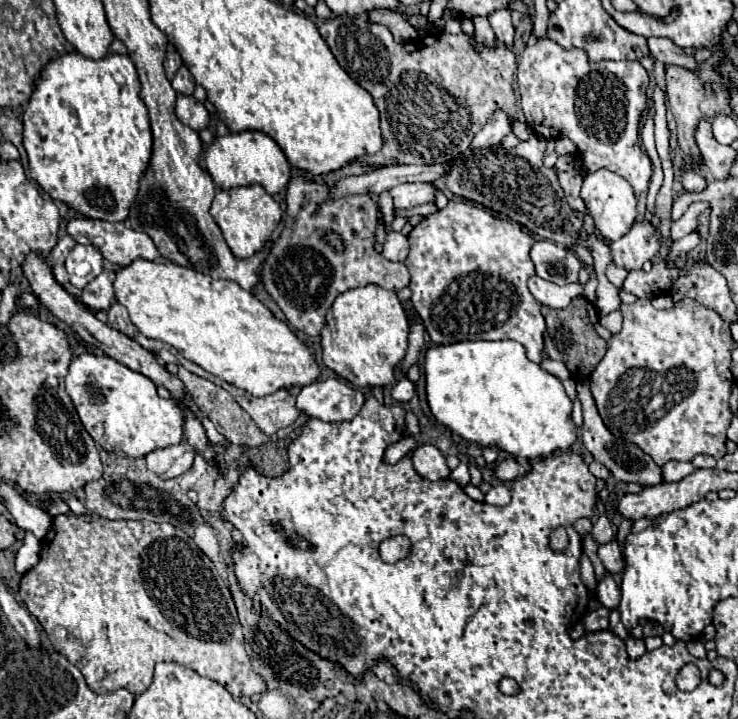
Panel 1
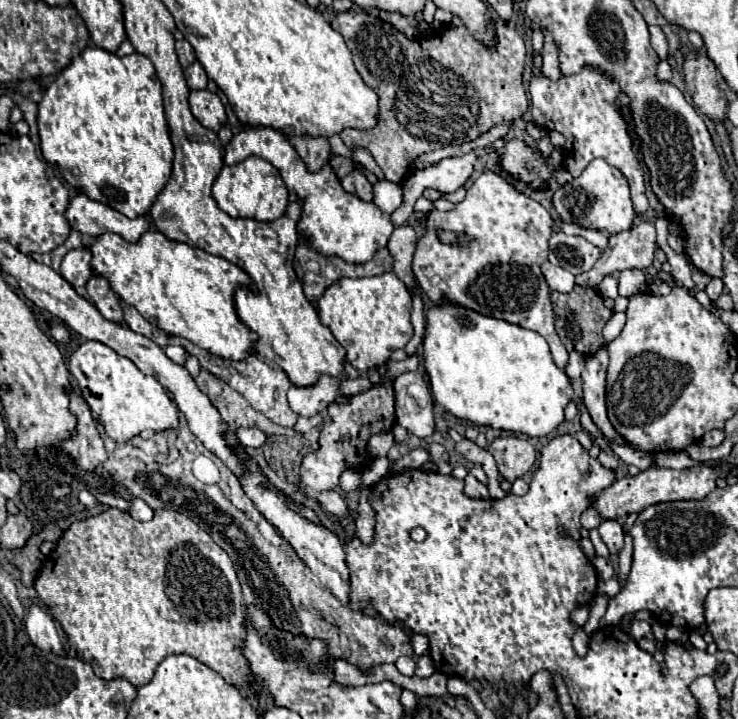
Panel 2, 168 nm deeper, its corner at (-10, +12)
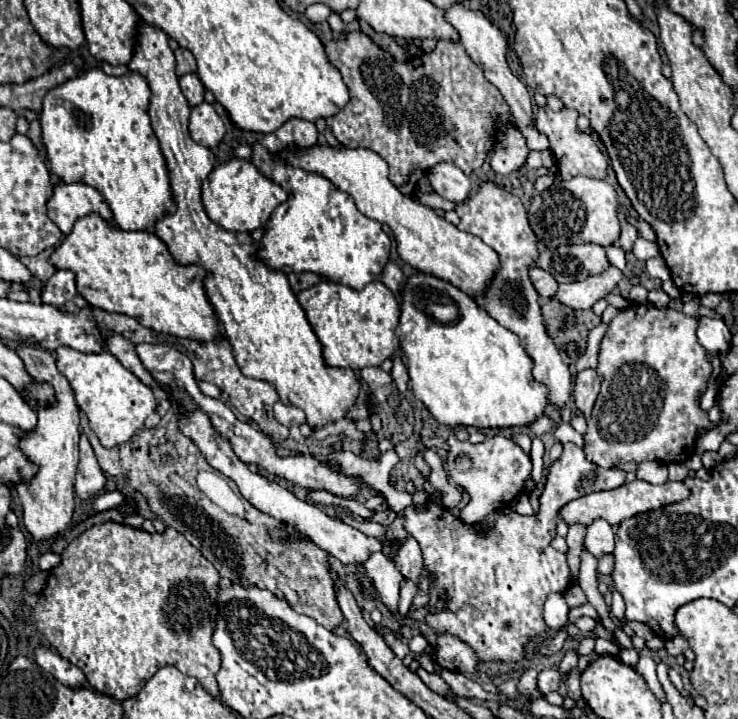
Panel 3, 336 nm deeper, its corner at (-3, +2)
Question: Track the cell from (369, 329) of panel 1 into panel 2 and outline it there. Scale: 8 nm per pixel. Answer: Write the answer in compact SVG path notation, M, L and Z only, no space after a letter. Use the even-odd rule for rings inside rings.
M385 272L385 274L373 276L373 278L341 278L327 288L327 292L321 296L317 306L319 306L321 324L331 330L331 334L337 338L337 342L345 348L347 362L353 368L357 368L359 372L367 372L371 368L387 364L393 350L405 348L413 336L413 326L409 320L411 294L409 294L407 286L393 272Z

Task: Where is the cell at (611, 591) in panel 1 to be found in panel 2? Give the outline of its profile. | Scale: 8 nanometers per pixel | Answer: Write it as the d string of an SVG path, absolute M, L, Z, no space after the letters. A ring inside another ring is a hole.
M617 578L601 580L601 582L599 582L599 586L597 586L599 594L607 594L607 596L615 596L615 592L619 592L619 588L621 588L621 584L619 584L619 580L617 580Z

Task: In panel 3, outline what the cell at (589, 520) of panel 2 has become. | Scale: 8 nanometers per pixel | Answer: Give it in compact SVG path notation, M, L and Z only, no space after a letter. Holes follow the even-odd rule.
M572 524L568 526L568 536L566 536L566 544L568 544L568 566L570 566L570 574L572 580L576 582L578 576L578 566L580 566L580 554L584 550L584 530L586 526L582 524Z

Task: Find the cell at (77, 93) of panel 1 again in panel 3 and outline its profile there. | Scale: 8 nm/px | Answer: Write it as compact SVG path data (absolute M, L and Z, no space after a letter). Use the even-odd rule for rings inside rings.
M90 68L50 90L44 98L44 108L40 112L42 144L46 148L50 170L62 182L84 182L96 188L104 196L110 212L114 214L114 222L122 230L148 230L162 216L174 214L176 210L166 160L160 152L158 138L154 136L150 126L148 104L150 88L140 74L126 72L124 76L116 78L108 76L102 68Z

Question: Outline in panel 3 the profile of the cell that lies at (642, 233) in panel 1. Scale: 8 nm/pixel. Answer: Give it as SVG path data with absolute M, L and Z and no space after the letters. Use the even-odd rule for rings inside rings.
M610 266L604 274L586 278L584 282L560 284L558 292L552 298L570 306L572 310L586 310L592 308L592 304L598 302L600 298L606 298L622 278L624 272L620 272L616 266Z

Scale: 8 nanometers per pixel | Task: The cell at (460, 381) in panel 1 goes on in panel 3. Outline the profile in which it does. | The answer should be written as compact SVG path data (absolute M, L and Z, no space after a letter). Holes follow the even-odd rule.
M414 272L406 278L400 292L400 326L412 320L412 332L400 336L402 362L408 368L414 396L428 408L428 412L448 426L476 426L476 428L512 428L528 424L544 414L548 406L548 388L532 378L532 358L524 352L516 334L500 326L474 298L452 286L450 282L432 274ZM428 304L456 304L458 316L450 322L440 322L428 314Z

